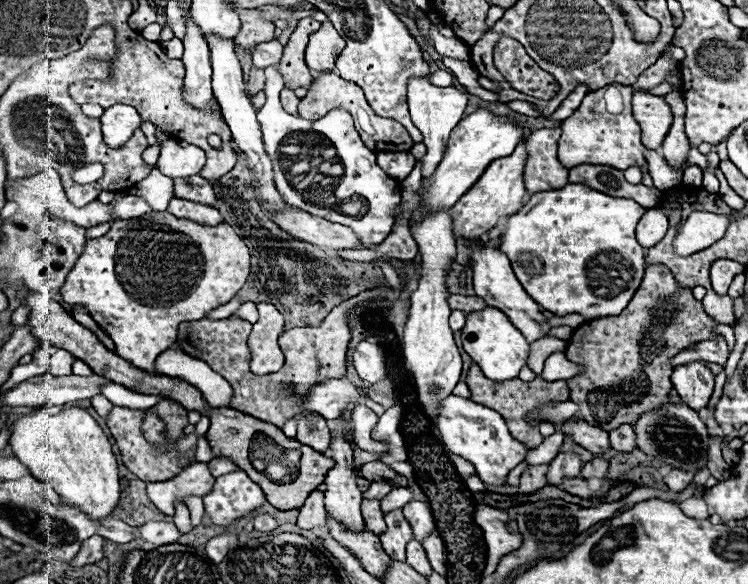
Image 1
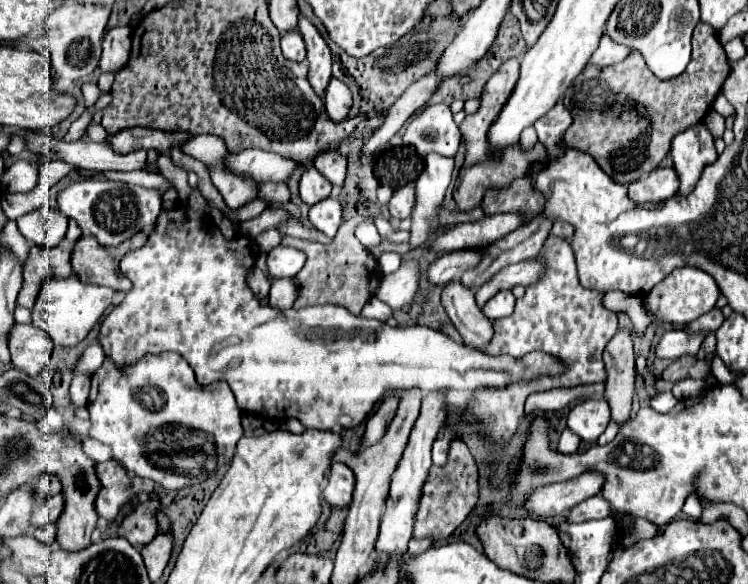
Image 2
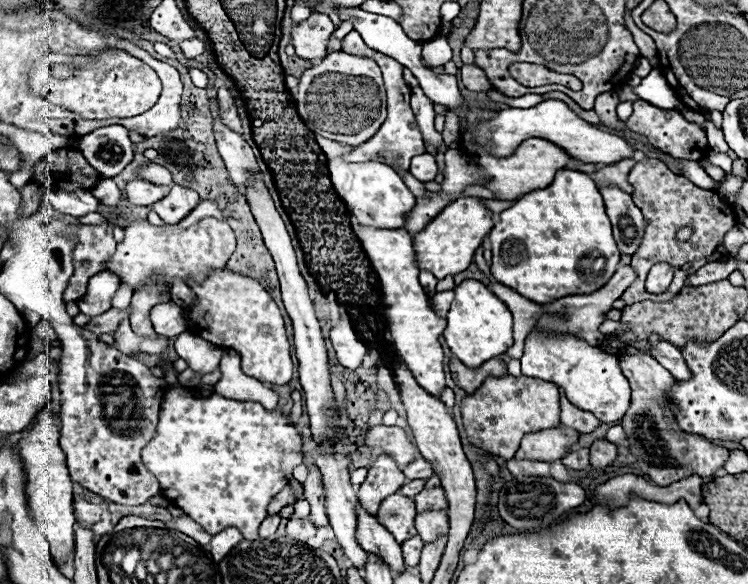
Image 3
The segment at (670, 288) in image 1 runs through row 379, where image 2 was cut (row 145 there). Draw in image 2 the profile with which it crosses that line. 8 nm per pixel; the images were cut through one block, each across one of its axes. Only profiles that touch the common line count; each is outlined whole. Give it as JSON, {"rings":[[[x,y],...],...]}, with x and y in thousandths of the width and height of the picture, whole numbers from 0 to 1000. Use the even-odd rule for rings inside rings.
{"rings":[[[939,38],[925,58],[925,103],[920,116],[898,137],[880,137],[853,86],[845,86],[845,96],[824,113],[799,116],[786,110],[751,168],[767,202],[754,240],[759,250],[789,264],[824,312],[842,315],[880,288],[896,260],[896,243],[904,229],[939,209],[973,127],[976,106],[957,65],[957,51]]]}

